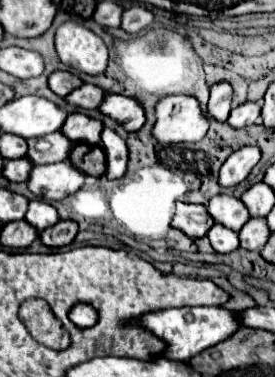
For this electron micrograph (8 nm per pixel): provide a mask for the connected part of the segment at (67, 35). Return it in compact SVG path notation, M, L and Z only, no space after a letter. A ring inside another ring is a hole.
M66 21L56 29L56 53L64 65L88 75L100 75L108 65L104 41L80 21Z

